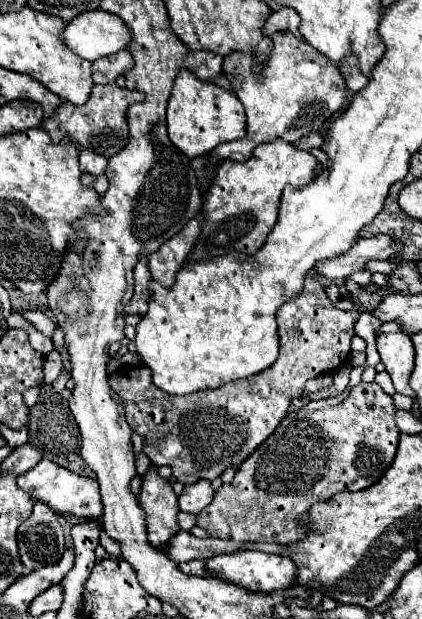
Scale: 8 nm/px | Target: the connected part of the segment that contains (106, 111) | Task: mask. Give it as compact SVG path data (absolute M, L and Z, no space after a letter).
M115 83L109 85L95 85L89 101L81 107L73 105L73 103L63 103L53 117L49 117L45 121L45 131L53 137L53 139L63 139L69 137L75 145L83 147L83 149L91 149L103 157L113 157L117 155L125 145L127 145L127 119L125 119L125 111L131 105L131 101L143 101L143 93L137 91L129 91L129 89L121 89Z

